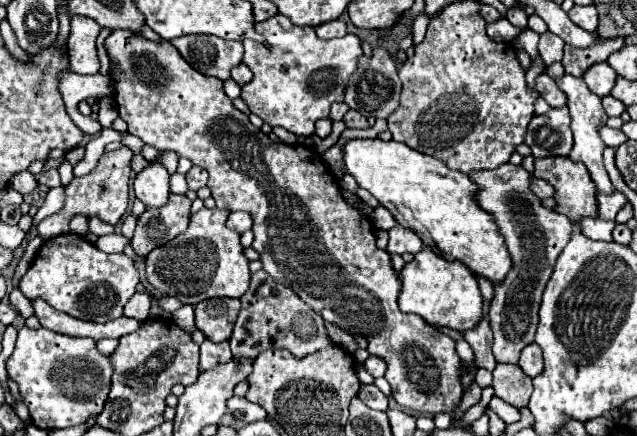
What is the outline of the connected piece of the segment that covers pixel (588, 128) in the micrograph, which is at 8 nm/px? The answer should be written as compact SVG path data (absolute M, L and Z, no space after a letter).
M564 74L560 78L556 78L556 84L560 86L560 90L564 94L568 94L568 108L570 108L570 116L572 116L572 134L574 134L574 146L572 146L572 152L570 152L570 160L576 160L576 162L582 162L588 172L590 172L590 178L592 182L596 184L596 192L598 194L612 194L614 192L614 184L610 182L610 176L604 168L604 162L602 162L602 150L604 150L604 142L600 138L600 126L606 124L608 116L604 114L604 108L602 108L602 102L600 102L600 96L596 96L582 78L576 78L576 76L570 76L570 74Z

